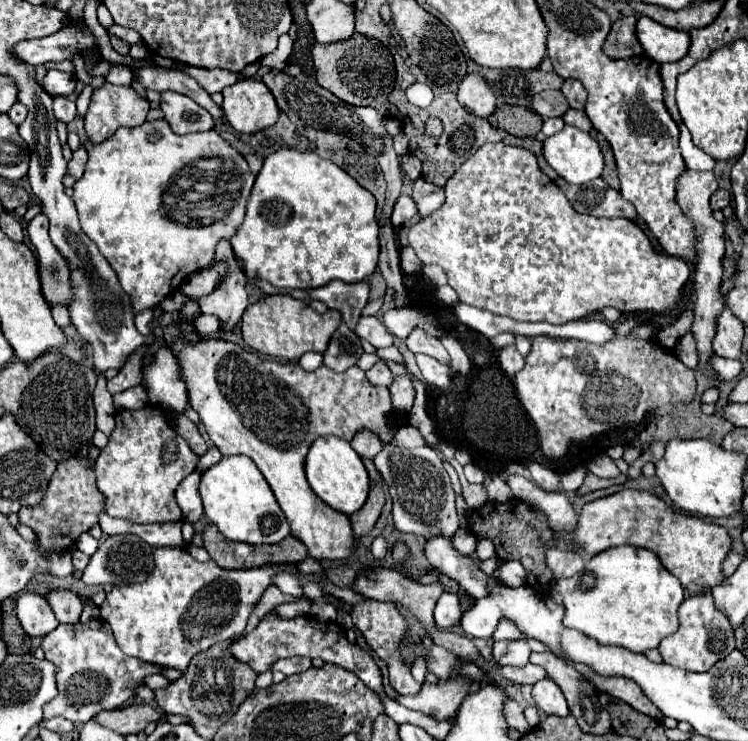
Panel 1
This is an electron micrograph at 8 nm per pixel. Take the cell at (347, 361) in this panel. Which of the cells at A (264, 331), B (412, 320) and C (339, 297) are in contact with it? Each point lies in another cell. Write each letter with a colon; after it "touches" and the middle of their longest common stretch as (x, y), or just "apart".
A: touches (331, 337)
B: apart
C: touches (348, 326)

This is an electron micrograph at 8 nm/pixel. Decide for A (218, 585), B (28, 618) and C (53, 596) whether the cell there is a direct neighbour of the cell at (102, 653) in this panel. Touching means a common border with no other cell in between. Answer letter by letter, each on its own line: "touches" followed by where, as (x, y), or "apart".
A: touches (122, 650)
B: touches (50, 632)
C: touches (69, 624)

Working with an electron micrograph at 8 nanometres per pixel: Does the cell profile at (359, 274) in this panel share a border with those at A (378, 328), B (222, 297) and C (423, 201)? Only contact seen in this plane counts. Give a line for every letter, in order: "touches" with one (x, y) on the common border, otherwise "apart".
A: apart
B: touches (232, 248)
C: apart

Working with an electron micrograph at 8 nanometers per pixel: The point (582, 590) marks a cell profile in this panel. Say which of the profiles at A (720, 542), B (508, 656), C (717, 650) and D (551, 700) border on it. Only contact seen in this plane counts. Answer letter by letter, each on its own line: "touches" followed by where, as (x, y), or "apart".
A: touches (646, 549)
B: apart
C: touches (677, 627)
D: apart

